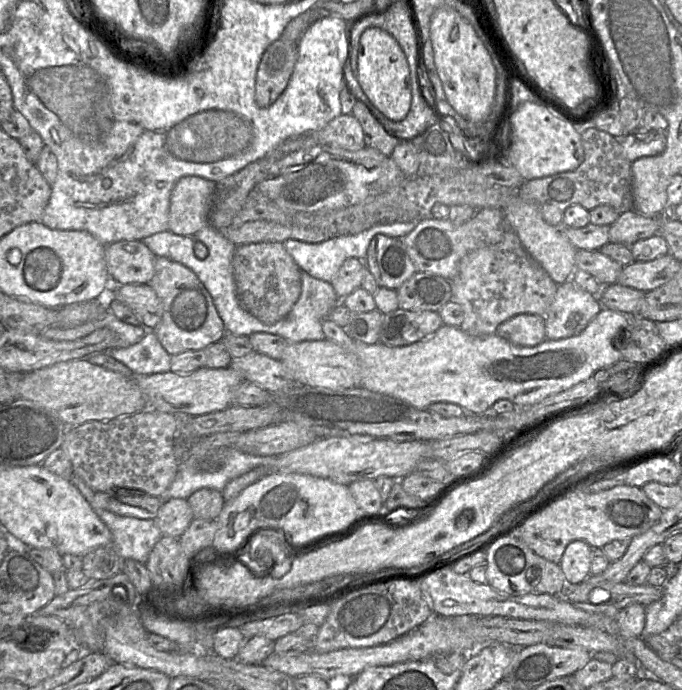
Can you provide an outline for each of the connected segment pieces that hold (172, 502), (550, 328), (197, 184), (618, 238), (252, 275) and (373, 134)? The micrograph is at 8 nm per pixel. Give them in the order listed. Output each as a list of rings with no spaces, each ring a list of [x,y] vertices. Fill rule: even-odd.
[[[172,498],[162,503],[155,521],[162,535],[179,538],[193,519],[187,499]]]
[[[571,279],[558,285],[554,300],[544,316],[546,338],[559,340],[580,334],[601,310],[598,297],[581,289]]]
[[[198,176],[179,179],[170,197],[168,231],[193,236],[208,225],[215,186],[215,182]]]
[[[635,210],[619,215],[609,228],[610,243],[620,243],[631,246],[635,242],[658,234],[661,226],[661,216],[646,217]]]
[[[281,242],[236,246],[232,269],[241,306],[265,324],[286,317],[301,294],[301,270]]]
[[[356,100],[351,115],[362,127],[365,145],[377,149],[385,156],[391,156],[394,148],[401,141],[384,129],[366,105]]]

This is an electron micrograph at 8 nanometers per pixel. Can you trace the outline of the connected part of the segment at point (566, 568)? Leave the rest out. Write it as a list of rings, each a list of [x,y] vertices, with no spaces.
[[[574,540],[566,547],[559,563],[568,584],[579,584],[591,573],[591,546]]]

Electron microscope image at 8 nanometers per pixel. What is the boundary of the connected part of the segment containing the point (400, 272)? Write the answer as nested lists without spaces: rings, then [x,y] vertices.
[[[377,234],[371,240],[364,265],[379,287],[397,290],[416,273],[402,238]]]

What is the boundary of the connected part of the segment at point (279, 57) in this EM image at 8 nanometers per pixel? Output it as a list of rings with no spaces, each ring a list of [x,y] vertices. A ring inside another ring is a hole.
[[[279,38],[264,51],[256,74],[258,106],[271,106],[284,92],[297,61],[297,43]]]

